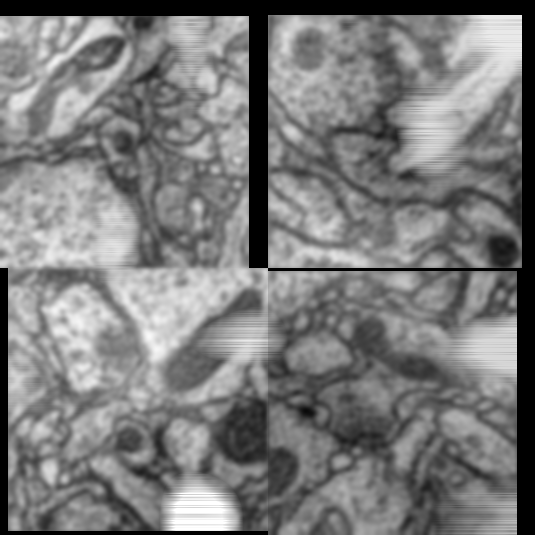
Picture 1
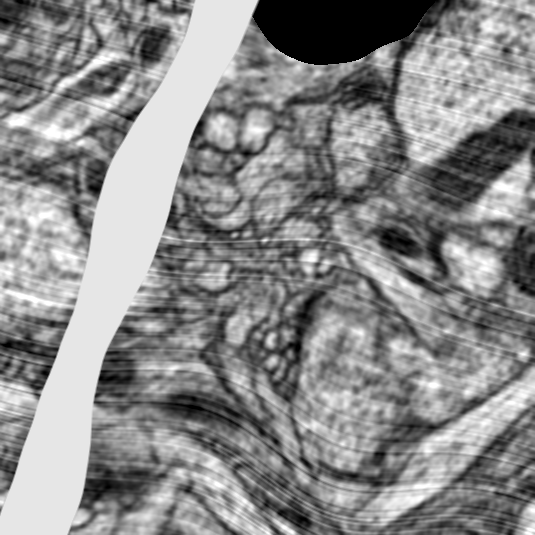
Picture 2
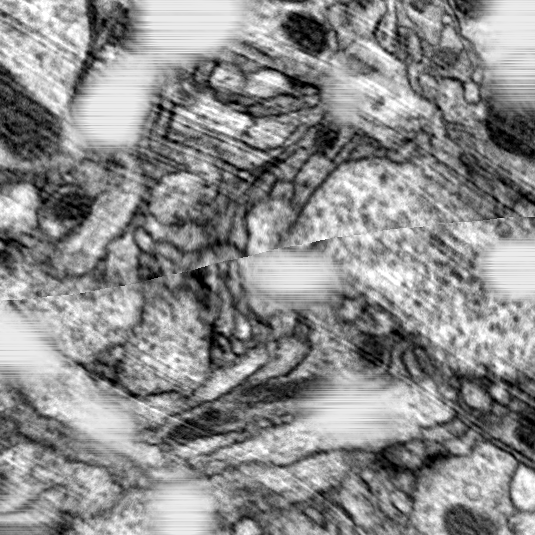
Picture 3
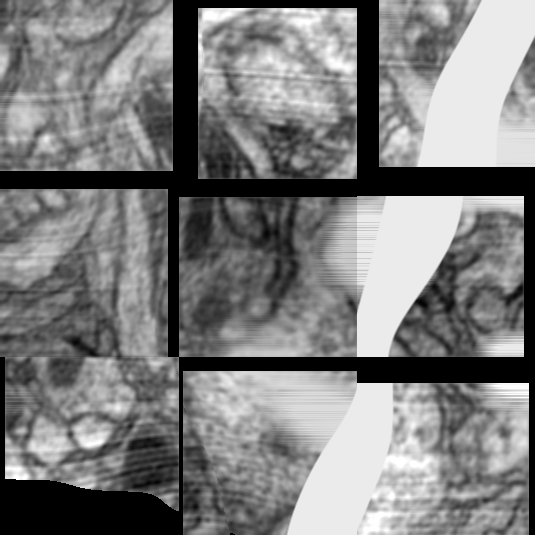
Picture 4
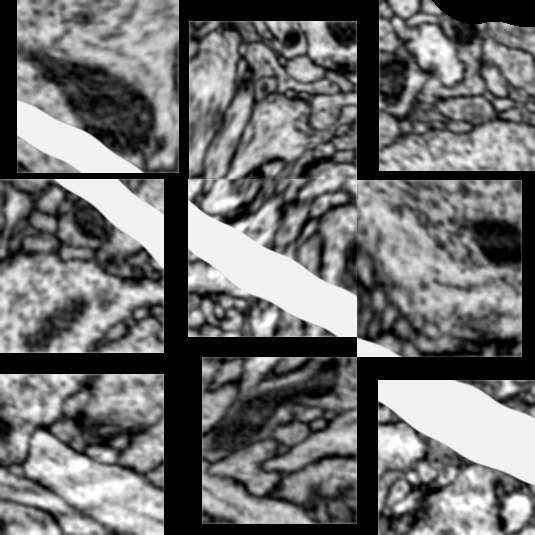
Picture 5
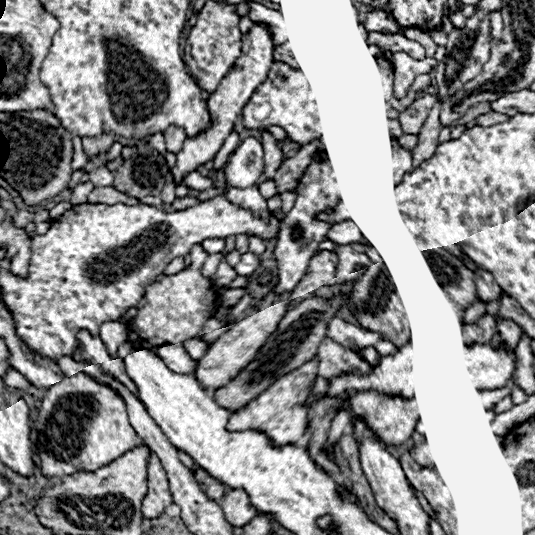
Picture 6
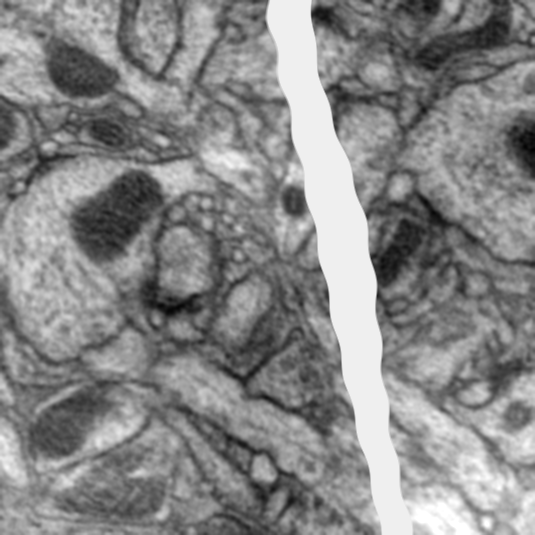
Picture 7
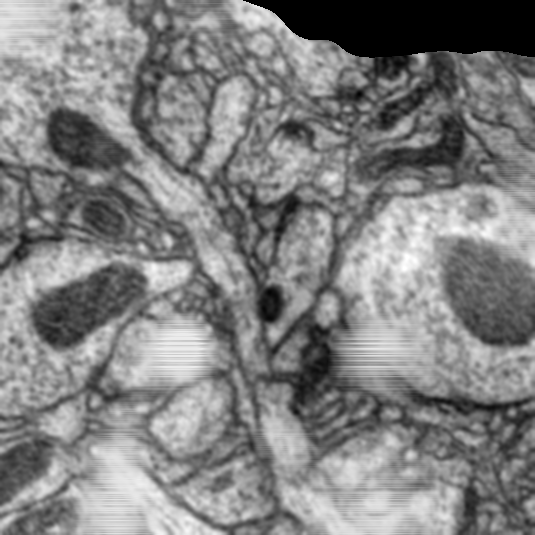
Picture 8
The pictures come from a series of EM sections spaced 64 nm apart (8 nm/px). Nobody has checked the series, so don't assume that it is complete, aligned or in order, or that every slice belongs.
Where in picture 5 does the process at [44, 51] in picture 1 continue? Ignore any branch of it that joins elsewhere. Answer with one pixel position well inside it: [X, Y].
[492, 76]

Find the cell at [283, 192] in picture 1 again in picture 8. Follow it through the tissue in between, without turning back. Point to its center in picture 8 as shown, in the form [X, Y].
[241, 503]

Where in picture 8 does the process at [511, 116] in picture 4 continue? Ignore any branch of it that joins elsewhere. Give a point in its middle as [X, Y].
[132, 190]

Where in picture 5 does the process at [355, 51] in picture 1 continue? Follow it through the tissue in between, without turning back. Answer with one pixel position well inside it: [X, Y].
[134, 391]

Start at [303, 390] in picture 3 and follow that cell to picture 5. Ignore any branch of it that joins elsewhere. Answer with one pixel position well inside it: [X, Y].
[354, 283]

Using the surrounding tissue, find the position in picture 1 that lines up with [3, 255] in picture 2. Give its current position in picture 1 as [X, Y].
[48, 225]

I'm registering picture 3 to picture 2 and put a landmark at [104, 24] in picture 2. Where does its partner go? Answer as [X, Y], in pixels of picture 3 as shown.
[373, 12]

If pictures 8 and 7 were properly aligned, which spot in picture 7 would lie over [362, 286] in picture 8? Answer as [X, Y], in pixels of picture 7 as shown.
[434, 161]

